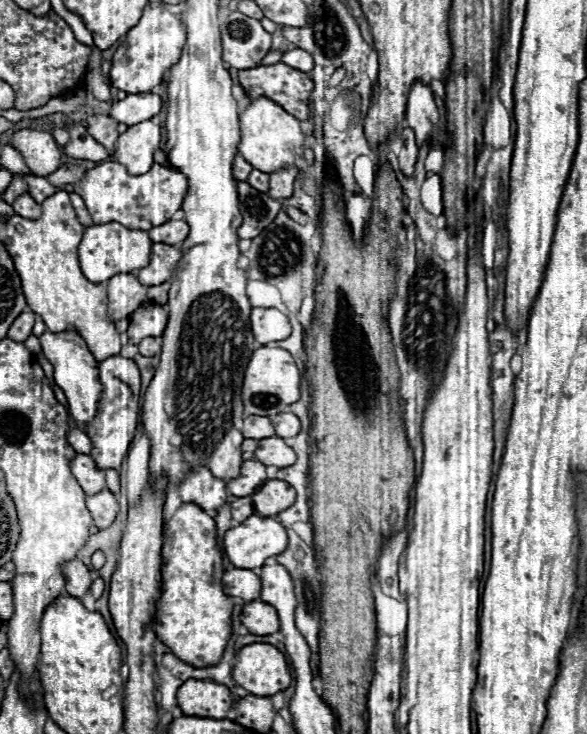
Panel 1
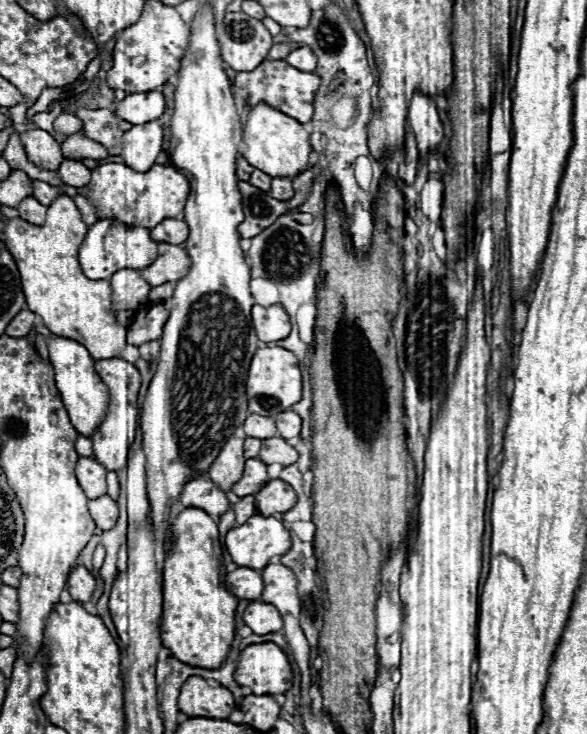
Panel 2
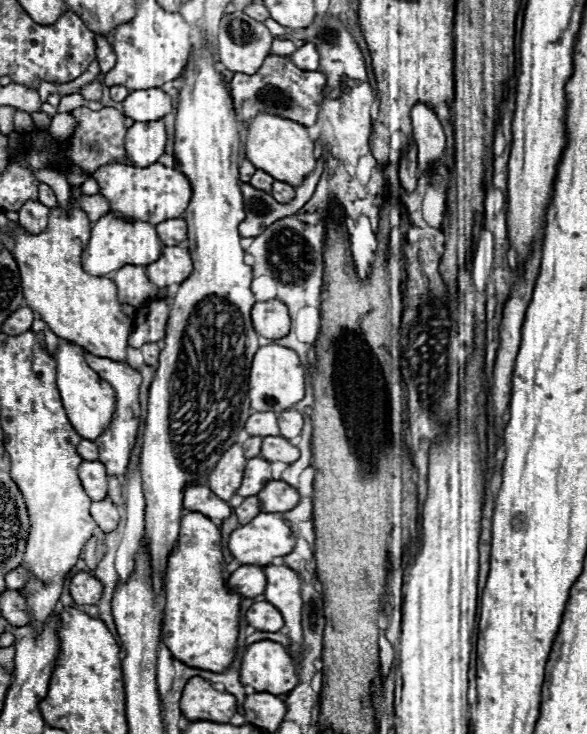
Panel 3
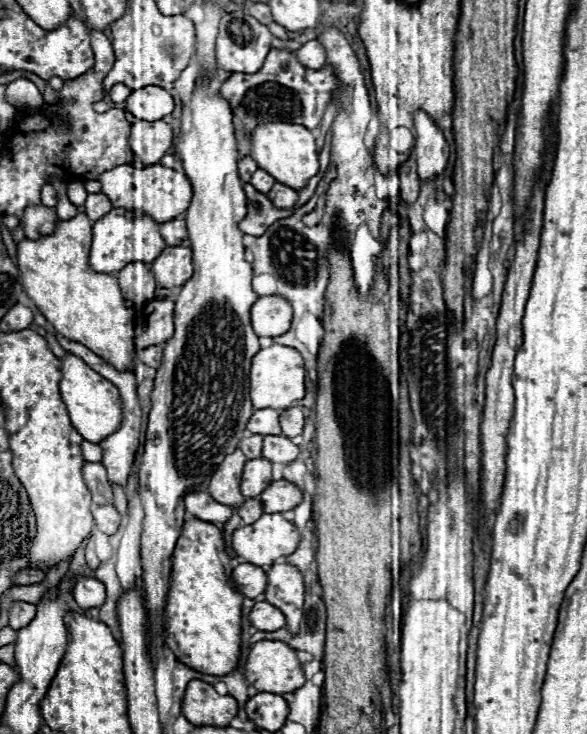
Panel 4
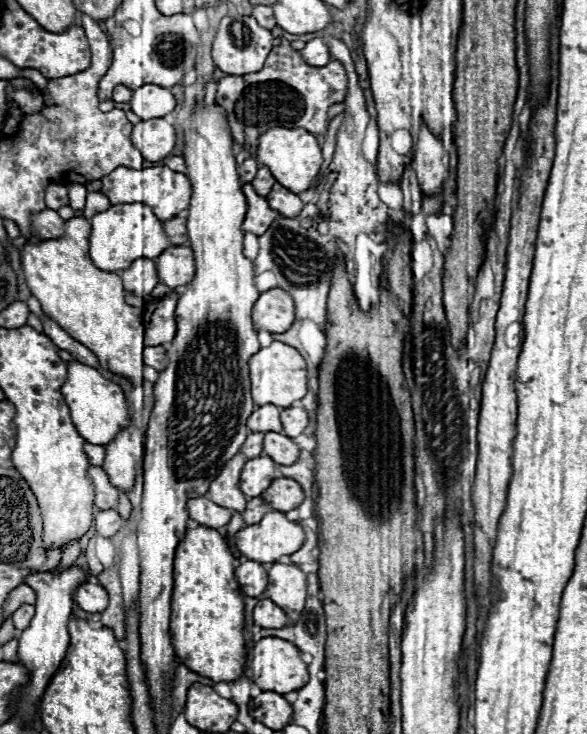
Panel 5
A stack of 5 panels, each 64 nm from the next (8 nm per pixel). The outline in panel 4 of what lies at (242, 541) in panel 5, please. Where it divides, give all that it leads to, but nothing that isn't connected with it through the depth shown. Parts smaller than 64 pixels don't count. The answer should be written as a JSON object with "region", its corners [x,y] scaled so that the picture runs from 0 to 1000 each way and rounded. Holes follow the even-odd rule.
{"region":[[[446,700],[433,714],[426,717],[412,717],[405,722],[399,722],[395,728],[395,747],[399,752],[416,760],[416,766],[422,768],[443,768],[443,771],[463,771],[470,760],[477,757],[494,757],[511,738],[511,725],[504,722],[504,717],[491,708],[480,706],[480,700]]]}

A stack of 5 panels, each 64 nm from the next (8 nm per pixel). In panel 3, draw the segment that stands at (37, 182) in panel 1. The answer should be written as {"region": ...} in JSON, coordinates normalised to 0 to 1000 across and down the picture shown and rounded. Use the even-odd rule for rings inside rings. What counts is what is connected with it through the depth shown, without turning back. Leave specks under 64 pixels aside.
{"region":[[[78,251],[65,253],[65,275],[72,275],[82,283],[95,281],[95,267],[92,267],[92,262],[89,262],[85,253],[78,253]]]}

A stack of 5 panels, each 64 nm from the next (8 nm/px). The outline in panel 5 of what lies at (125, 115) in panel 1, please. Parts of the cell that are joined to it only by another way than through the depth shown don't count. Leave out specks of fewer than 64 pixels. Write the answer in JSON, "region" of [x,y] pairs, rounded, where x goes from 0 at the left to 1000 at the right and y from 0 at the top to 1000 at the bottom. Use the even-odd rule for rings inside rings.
{"region":[[[249,114],[232,120],[221,134],[221,150],[242,163],[279,161],[300,144],[300,136],[286,120],[273,120],[266,114]]]}

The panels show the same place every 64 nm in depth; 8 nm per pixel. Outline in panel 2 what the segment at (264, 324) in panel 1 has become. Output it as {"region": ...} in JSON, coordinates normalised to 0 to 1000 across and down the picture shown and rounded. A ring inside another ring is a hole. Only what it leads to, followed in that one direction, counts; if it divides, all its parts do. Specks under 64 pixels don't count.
{"region":[[[433,417],[429,441],[443,466],[484,463],[494,455],[494,436],[480,417]]]}

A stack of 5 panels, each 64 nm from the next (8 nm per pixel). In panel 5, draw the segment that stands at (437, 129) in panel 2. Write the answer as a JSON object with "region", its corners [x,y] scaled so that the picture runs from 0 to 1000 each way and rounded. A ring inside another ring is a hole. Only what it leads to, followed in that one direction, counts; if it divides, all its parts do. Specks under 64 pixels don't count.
{"region":[[[719,166],[712,180],[712,193],[705,199],[702,226],[712,237],[712,248],[719,262],[746,264],[756,256],[763,243],[763,215],[756,196],[746,185],[733,180],[733,174]]]}

